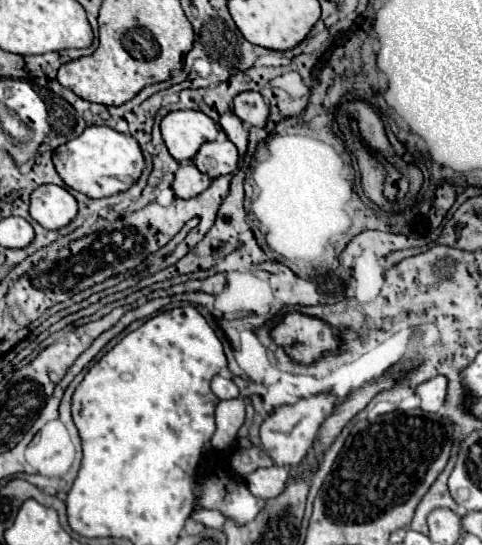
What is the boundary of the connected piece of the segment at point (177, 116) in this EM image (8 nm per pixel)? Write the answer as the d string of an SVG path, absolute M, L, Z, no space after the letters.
M175 110L163 118L161 134L171 156L181 162L191 160L203 142L215 140L217 126L201 110Z

